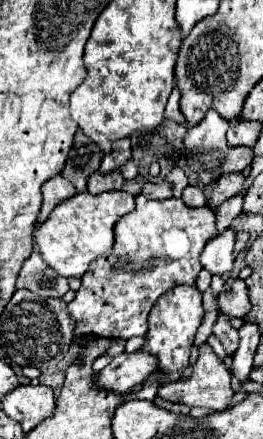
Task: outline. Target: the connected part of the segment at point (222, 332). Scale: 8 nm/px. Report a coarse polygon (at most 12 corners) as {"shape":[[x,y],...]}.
{"shape":[[221,314],[213,334],[233,356],[239,346],[239,332]]}

